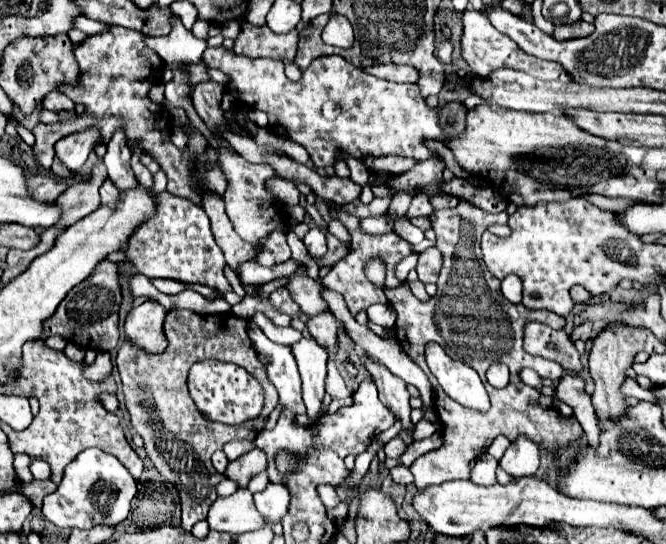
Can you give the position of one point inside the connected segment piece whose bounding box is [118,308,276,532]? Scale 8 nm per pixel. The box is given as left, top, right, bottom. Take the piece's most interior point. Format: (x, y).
(177, 438)

